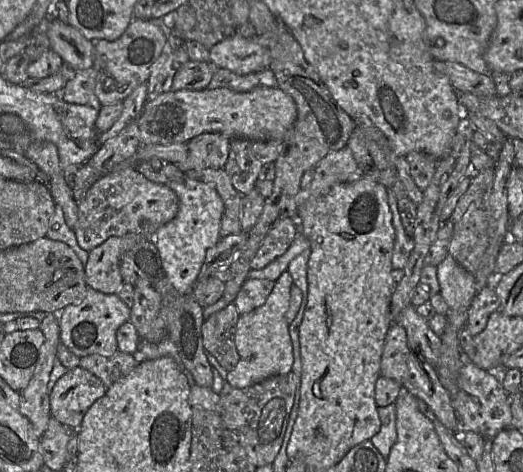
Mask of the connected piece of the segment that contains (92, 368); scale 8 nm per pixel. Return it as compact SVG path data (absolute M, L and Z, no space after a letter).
M119 350L111 356L91 354L79 360L79 366L98 377L106 388L127 376L137 365L133 355Z

